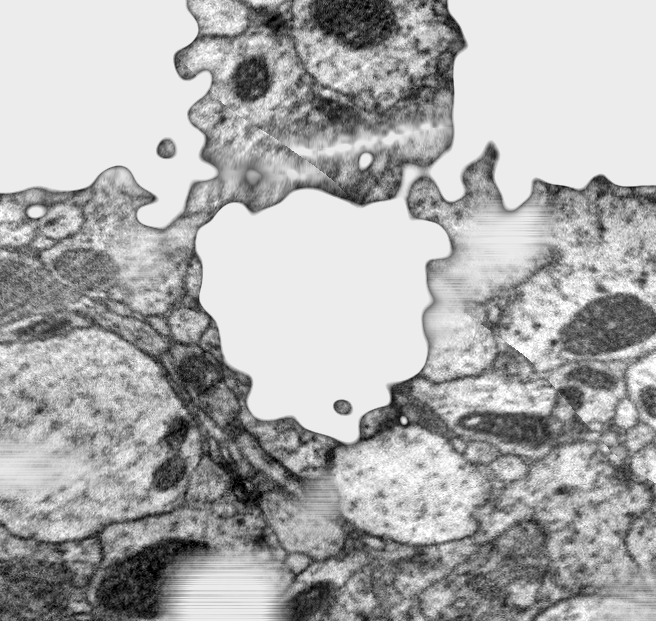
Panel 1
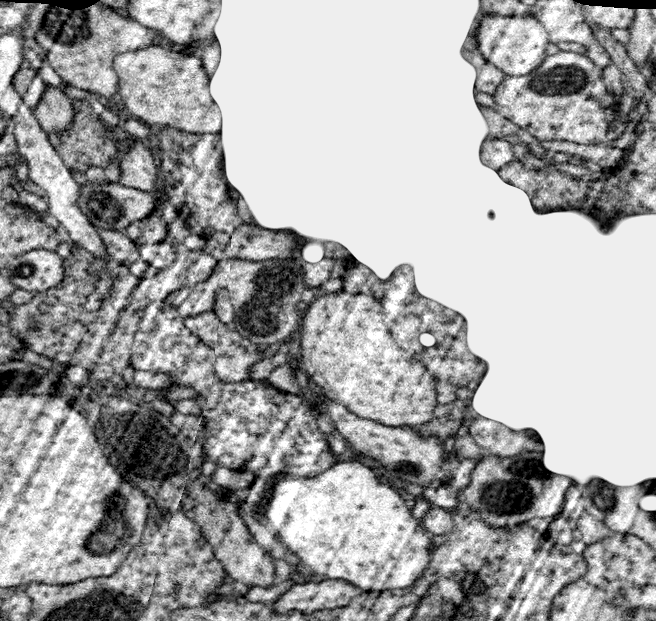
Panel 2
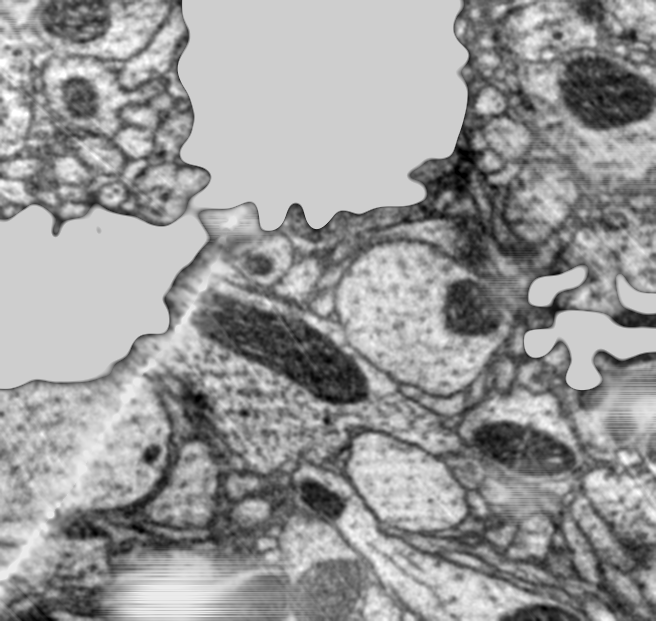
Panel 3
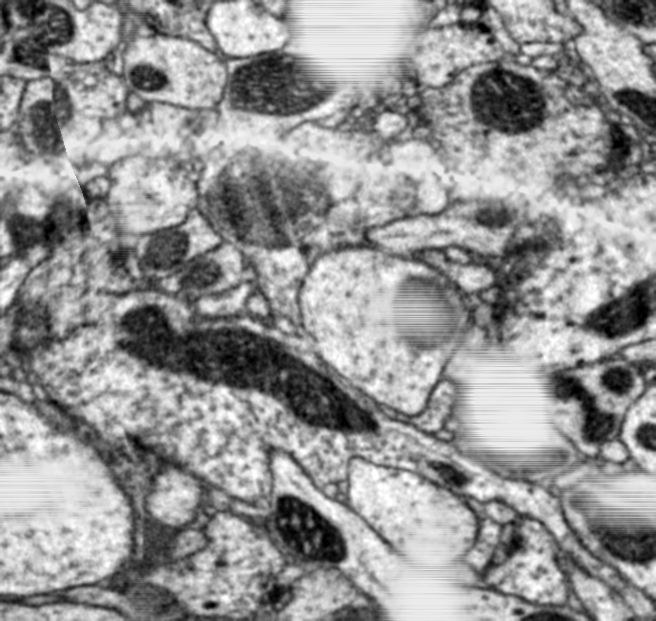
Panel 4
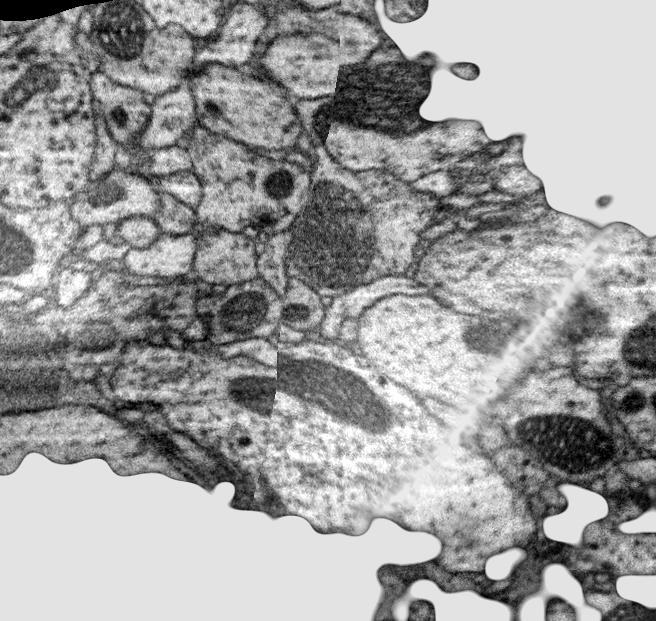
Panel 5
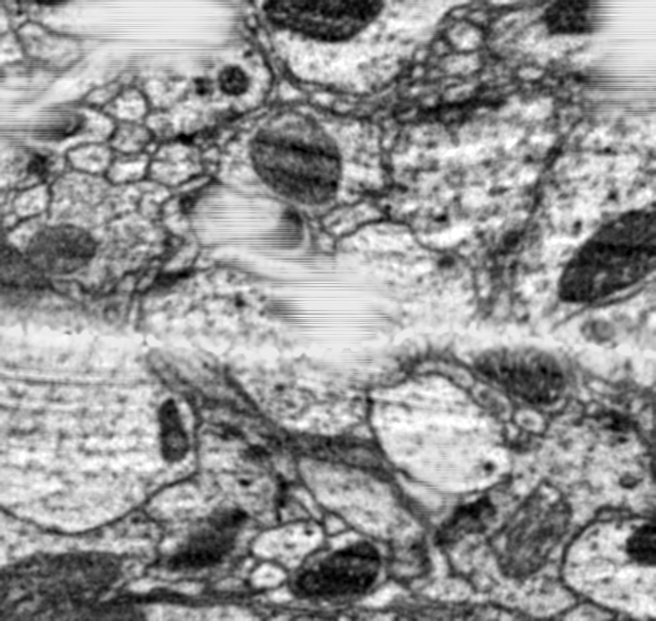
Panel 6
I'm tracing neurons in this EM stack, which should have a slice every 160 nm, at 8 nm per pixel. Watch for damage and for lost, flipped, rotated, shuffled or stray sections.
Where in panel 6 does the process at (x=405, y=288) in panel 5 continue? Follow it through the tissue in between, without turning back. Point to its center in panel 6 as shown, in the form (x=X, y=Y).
(x=338, y=223)

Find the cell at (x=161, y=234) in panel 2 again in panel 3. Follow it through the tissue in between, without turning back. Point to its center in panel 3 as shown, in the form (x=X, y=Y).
(x=97, y=152)

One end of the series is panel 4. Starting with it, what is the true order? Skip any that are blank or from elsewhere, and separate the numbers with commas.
4, 3, 5, 6, 1, 2

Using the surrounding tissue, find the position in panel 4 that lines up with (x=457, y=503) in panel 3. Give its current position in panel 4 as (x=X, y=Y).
(x=459, y=520)

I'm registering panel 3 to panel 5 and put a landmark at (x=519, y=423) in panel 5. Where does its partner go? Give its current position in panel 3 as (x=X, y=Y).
(x=457, y=421)

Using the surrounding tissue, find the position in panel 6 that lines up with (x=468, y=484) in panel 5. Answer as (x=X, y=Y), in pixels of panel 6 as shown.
(x=454, y=417)

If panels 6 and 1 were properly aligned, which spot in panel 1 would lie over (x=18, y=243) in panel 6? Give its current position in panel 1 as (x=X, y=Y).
(x=45, y=261)

